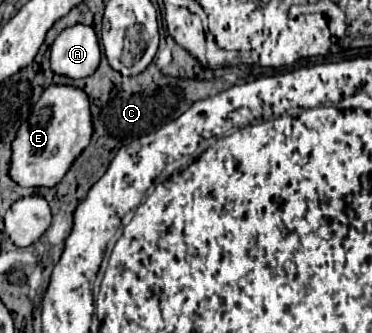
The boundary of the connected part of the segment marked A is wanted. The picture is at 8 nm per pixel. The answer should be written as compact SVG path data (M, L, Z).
M76 23L62 29L50 47L52 71L72 79L88 77L100 63L98 37L92 27Z

